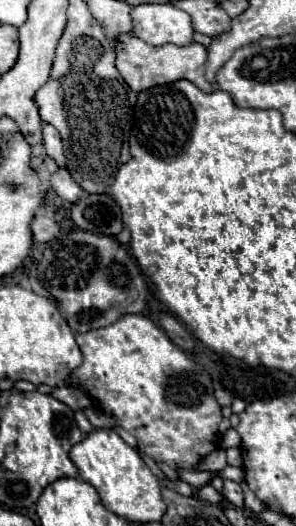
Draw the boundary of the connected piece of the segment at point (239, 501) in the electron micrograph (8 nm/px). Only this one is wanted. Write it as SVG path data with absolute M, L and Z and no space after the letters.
M225 479L225 485L223 485L223 495L225 495L225 497L227 497L227 499L229 499L235 507L243 507L243 493L241 493L239 483Z

